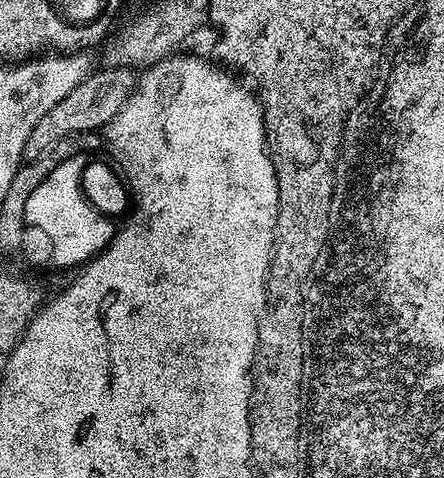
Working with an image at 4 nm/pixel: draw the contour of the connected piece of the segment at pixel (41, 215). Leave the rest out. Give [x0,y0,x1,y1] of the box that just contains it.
[24,152,117,269]

